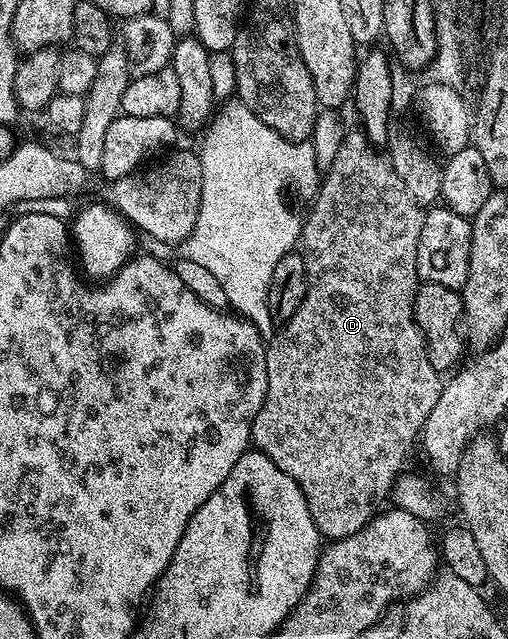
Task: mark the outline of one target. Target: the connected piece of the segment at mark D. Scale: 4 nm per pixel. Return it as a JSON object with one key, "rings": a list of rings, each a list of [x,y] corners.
{"rings":[[[346,129],[343,144],[339,144],[339,152],[335,155],[335,160],[331,160],[329,169],[324,171],[315,193],[317,199],[314,200],[309,215],[304,215],[299,239],[299,253],[305,258],[307,292],[303,304],[295,308],[295,316],[291,316],[291,320],[284,322],[273,337],[268,339],[265,348],[267,396],[253,421],[251,442],[272,462],[279,464],[279,468],[283,468],[283,472],[287,472],[287,476],[291,476],[295,484],[299,484],[299,488],[305,493],[307,508],[315,520],[318,532],[326,539],[336,540],[361,530],[373,519],[375,508],[382,505],[380,502],[390,497],[393,482],[398,474],[406,469],[405,461],[408,460],[413,446],[415,450],[415,443],[425,426],[427,416],[431,416],[431,408],[435,408],[435,400],[439,400],[443,378],[437,367],[433,365],[433,359],[429,356],[429,345],[425,343],[425,338],[421,335],[413,315],[413,301],[419,285],[417,249],[419,232],[423,232],[425,210],[413,199],[411,192],[407,190],[407,184],[397,175],[388,153],[374,146],[364,130]]]}

